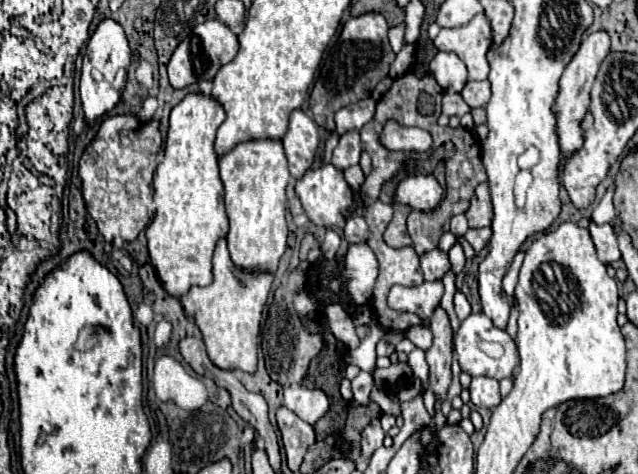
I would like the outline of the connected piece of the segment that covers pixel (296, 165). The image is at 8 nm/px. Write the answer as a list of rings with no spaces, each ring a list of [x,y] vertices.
[[[304,111],[290,113],[288,131],[282,137],[284,151],[290,163],[292,179],[302,179],[302,175],[312,167],[318,149],[318,127]]]

